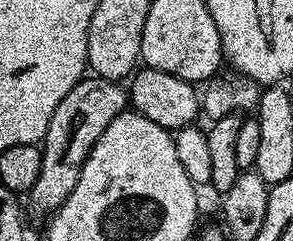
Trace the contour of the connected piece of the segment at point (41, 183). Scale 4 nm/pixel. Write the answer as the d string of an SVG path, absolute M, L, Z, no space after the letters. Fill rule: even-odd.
M88 76L80 80L58 104L50 118L47 132L42 141L42 166L34 186L27 193L26 199L32 203L36 212L51 214L57 212L70 198L74 186L78 186L80 168L86 162L90 150L98 138L105 132L106 126L120 116L128 106L127 89L115 80ZM124 88L124 89L123 89Z

